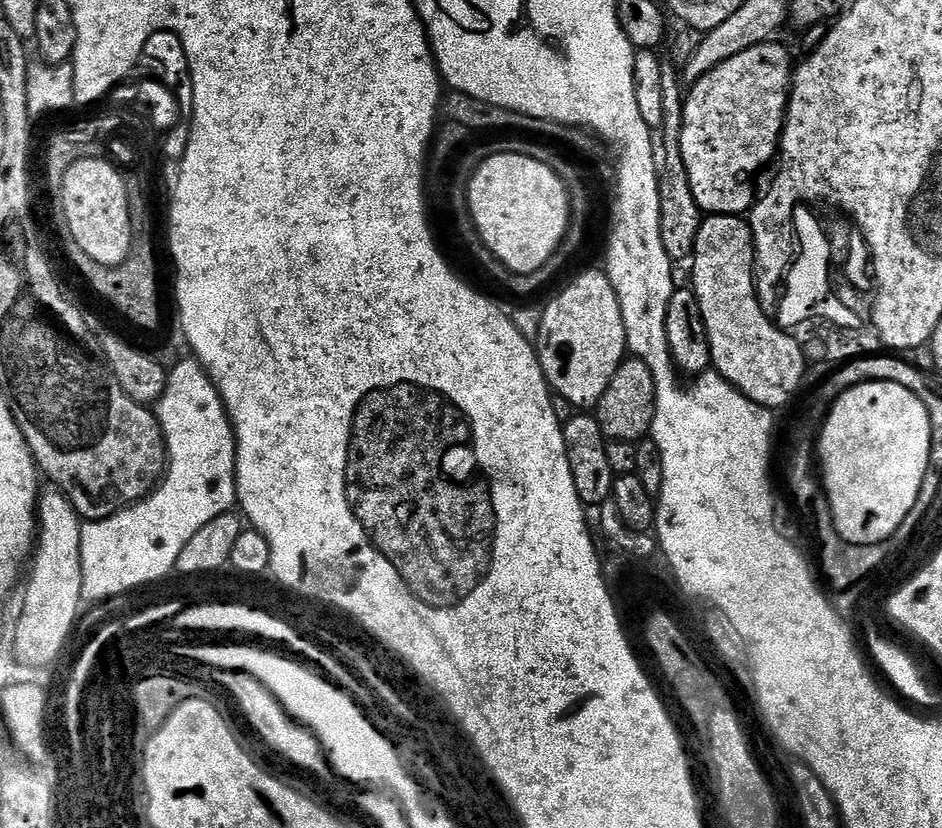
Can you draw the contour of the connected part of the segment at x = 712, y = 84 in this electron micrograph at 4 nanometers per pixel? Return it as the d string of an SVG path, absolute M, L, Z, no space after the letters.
M765 42L755 44L746 50L742 50L742 54L734 54L732 58L726 58L724 62L718 66L714 66L714 70L705 73L700 80L691 85L690 91L684 100L684 124L681 127L681 152L682 161L685 162L686 174L689 175L690 190L697 200L701 213L711 214L714 216L740 216L747 213L752 207L753 201L756 199L757 189L752 189L748 183L751 182L752 176L756 176L768 163L775 161L778 156L780 147L780 138L784 126L784 111L788 108L788 93L792 91L792 78L794 75L794 60L788 57L788 52L782 45L777 42Z

